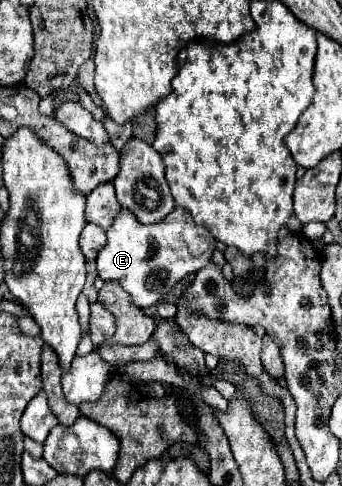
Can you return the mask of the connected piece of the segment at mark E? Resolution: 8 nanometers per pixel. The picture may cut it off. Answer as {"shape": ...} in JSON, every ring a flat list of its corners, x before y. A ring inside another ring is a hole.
{"shape":[[121,209,117,221,107,231,107,243,99,251,95,263,97,275,103,281,117,281,131,295,131,301,145,309,159,303,185,275,201,271,211,261,213,251,213,235,207,229,201,229,201,225,197,225,183,209,173,209,173,213,169,213,159,225,141,225,127,209],[155,273,165,273,163,283,155,285,151,279]]}

